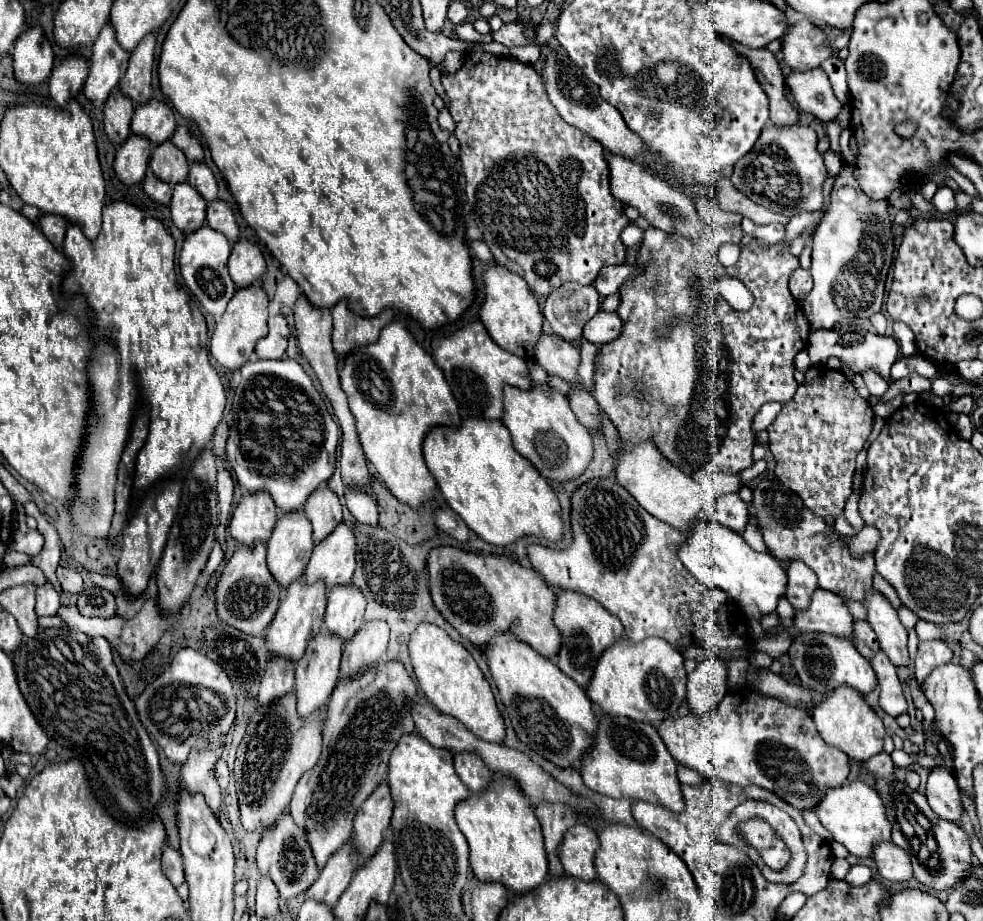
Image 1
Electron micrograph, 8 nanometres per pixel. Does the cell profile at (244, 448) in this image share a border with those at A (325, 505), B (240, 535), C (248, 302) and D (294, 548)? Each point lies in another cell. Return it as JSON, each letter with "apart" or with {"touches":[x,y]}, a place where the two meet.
{"A":{"touches":[311,494]},"B":{"touches":[268,494]},"C":{"touches":[245,362]},"D":{"touches":[289,513]}}

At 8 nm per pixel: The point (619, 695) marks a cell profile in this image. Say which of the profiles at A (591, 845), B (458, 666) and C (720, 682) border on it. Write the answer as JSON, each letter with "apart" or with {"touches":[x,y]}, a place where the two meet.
{"A":"apart","B":"apart","C":{"touches":[686,686]}}

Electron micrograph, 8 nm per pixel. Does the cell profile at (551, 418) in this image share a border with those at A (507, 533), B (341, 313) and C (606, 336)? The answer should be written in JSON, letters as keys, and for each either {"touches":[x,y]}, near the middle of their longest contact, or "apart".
{"A":{"touches":[521,454]},"B":"apart","C":"apart"}

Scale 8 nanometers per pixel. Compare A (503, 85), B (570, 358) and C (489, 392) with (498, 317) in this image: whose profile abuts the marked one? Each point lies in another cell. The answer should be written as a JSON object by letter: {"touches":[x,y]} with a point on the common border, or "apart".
{"A":{"touches":[519,275]},"B":{"touches":[534,345]},"C":{"touches":[500,345]}}

